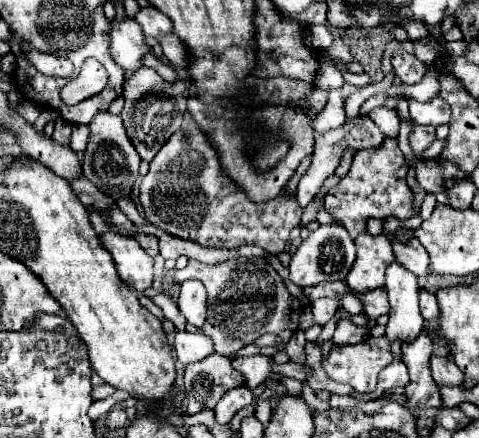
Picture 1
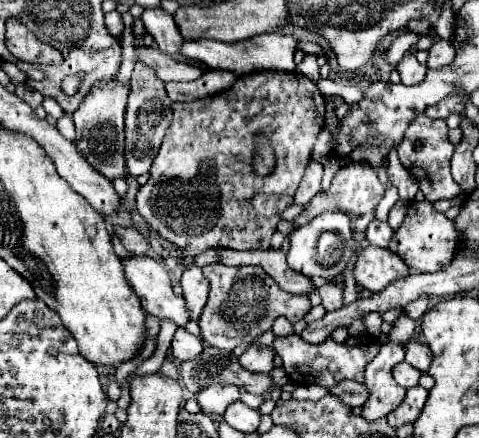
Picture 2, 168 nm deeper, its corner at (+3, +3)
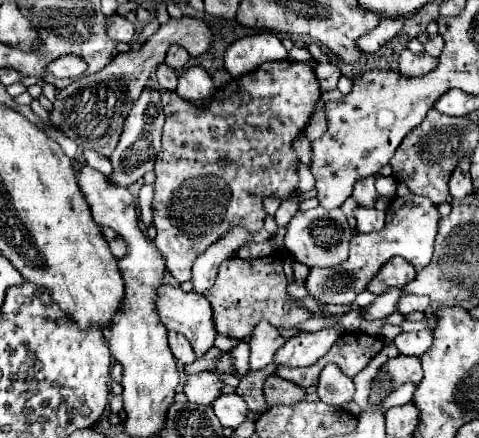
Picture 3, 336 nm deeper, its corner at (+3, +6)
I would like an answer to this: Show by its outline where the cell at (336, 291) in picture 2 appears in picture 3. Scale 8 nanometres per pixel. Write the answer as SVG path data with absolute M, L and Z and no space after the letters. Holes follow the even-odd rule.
M406 195L390 201L384 229L378 233L354 233L350 241L350 255L336 267L312 267L304 287L320 305L348 305L356 295L366 291L368 283L378 275L384 263L392 257L402 257L414 267L426 267L434 253L434 237L438 231L440 213L432 201L420 195Z

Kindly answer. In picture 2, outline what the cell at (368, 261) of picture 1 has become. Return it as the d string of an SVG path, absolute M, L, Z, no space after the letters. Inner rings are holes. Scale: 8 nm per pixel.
M366 246L356 254L354 278L370 292L380 292L390 282L404 276L408 276L408 266L392 250Z

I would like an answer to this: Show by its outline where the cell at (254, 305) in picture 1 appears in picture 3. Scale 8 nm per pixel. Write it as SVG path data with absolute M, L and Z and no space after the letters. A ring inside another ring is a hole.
M268 257L268 259L256 259L256 261L246 261L246 259L232 259L224 261L220 265L220 273L216 283L204 293L204 297L212 303L214 317L216 317L216 331L226 337L234 339L246 339L252 335L254 327L260 321L270 321L278 329L294 329L306 319L312 317L308 309L296 307L288 303L290 295L286 293L288 279L282 269L282 259L280 257Z

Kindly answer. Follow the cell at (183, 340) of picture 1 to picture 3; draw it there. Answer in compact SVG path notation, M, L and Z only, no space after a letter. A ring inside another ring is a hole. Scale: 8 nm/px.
M170 331L170 333L168 333L168 339L170 339L172 355L174 355L180 363L190 365L192 361L196 361L196 353L192 353L192 345L188 345L186 337L180 337L180 333Z

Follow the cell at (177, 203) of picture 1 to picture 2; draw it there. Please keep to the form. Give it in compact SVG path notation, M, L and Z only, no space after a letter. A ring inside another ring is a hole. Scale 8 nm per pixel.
M252 72L246 76L238 76L238 80L232 84L232 88L216 94L216 96L208 96L206 100L198 100L198 102L178 102L174 104L174 120L170 124L168 134L164 136L164 142L160 146L160 152L150 168L150 178L148 182L138 190L136 194L136 208L138 212L144 216L144 220L148 222L148 226L152 230L156 230L162 238L166 238L168 242L174 242L176 246L182 248L182 264L188 268L192 264L192 258L202 254L204 250L212 248L212 246L226 246L226 248L234 248L234 250L266 250L270 248L270 240L272 234L276 232L278 222L282 220L282 212L294 204L294 192L306 172L306 166L310 164L310 152L314 146L314 140L318 136L318 132L324 128L324 114L326 114L326 106L324 106L324 96L320 94L320 90L316 88L316 84L312 80L308 80L306 76L298 74L298 72ZM262 132L264 136L270 138L270 144L274 146L276 152L276 168L274 172L270 172L268 176L256 176L252 172L252 152L254 152L254 134Z

